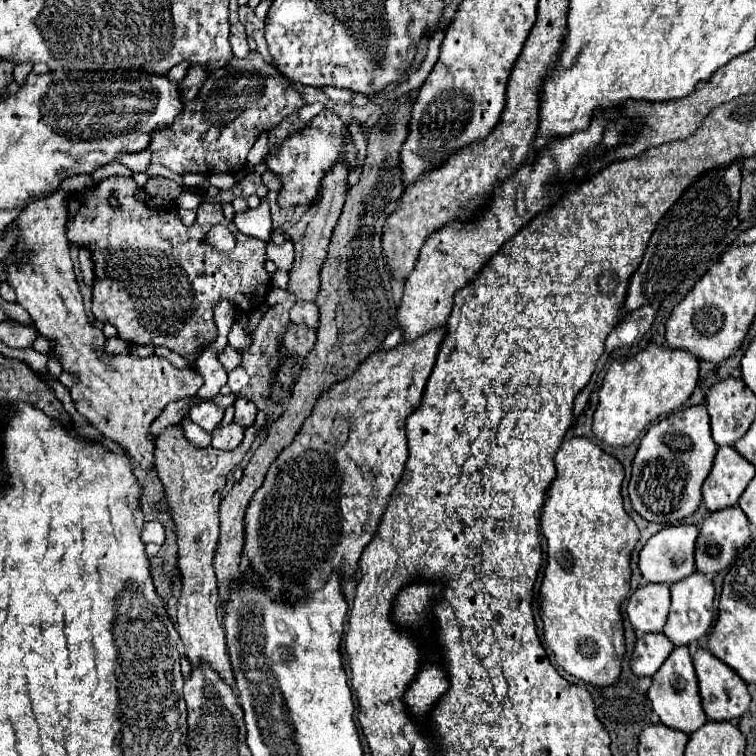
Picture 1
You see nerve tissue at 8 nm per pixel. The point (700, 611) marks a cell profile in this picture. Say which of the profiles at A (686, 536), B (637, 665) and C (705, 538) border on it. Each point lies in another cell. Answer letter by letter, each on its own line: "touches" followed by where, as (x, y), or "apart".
A: touches (682, 578)
B: touches (668, 638)
C: touches (703, 573)

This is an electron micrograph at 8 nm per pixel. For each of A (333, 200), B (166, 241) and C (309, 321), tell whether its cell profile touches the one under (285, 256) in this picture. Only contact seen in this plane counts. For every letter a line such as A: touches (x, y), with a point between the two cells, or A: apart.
A: touches (293, 253)
B: touches (265, 251)
C: apart

